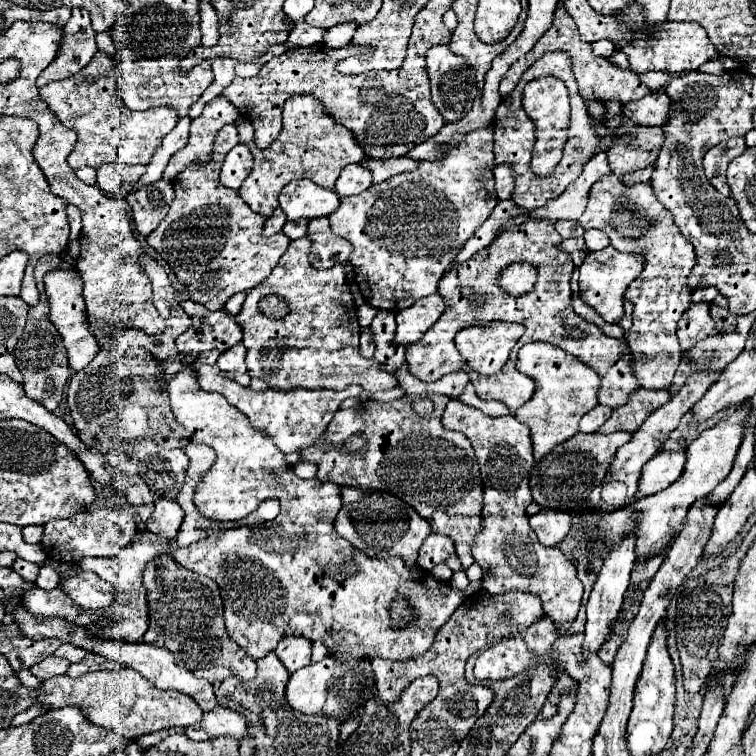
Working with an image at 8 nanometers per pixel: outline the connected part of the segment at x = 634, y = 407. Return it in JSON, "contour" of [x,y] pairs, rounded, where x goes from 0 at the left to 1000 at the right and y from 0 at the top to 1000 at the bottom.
{"contour":[[[843,515],[835,520],[832,530],[816,541],[811,541],[808,552],[790,567],[790,573],[813,573],[813,570],[843,570],[851,557],[885,530],[882,517],[856,517]]]}

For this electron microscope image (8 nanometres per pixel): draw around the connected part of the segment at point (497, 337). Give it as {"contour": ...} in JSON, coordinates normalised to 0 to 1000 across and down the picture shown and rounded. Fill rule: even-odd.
{"contour":[[[649,427],[642,433],[610,435],[602,446],[604,462],[620,485],[636,496],[655,496],[668,478],[679,456],[692,446],[694,433],[689,427]]]}

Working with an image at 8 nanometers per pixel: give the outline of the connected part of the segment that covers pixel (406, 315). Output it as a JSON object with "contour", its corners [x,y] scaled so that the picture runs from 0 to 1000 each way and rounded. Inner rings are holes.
{"contour":[[[581,388],[549,398],[541,409],[525,414],[525,440],[522,448],[528,456],[544,456],[560,446],[560,440],[581,425],[589,414],[589,398]]]}

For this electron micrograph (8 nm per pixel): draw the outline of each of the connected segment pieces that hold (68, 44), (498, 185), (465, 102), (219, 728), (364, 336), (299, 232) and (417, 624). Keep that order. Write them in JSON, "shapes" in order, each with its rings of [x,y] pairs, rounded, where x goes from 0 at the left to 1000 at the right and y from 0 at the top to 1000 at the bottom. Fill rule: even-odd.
{"shapes":[[[[99,9],[99,12],[94,12],[94,17],[97,17],[94,25],[83,36],[83,67],[65,86],[65,91],[52,99],[49,115],[57,115],[62,110],[97,102],[128,70],[126,41],[120,36],[115,12]]],[[[657,218],[652,224],[655,229],[655,253],[660,263],[673,263],[676,261],[676,250],[679,250],[679,229],[673,218]]],[[[591,60],[570,62],[562,70],[562,78],[565,78],[567,107],[570,107],[570,134],[573,134],[573,139],[581,144],[589,163],[610,160],[623,147],[626,134],[634,123],[631,115],[628,115],[628,94],[623,91],[623,86],[618,86],[618,81],[612,81],[610,75],[597,73]]],[[[284,935],[282,940],[269,943],[269,951],[253,962],[247,962],[247,975],[258,980],[284,978],[292,972],[311,975],[319,980],[329,967],[329,956],[319,943],[311,943],[300,935]]],[[[485,435],[485,438],[478,440],[478,456],[475,456],[475,462],[478,462],[480,472],[493,472],[496,454],[491,451],[491,435]]],[[[393,290],[393,292],[380,292],[377,300],[374,300],[374,308],[390,319],[390,316],[398,316],[406,311],[406,290]]],[[[245,483],[229,504],[224,504],[221,517],[234,560],[258,575],[263,586],[282,591],[287,599],[287,612],[258,649],[258,668],[271,684],[287,689],[313,689],[337,676],[351,660],[369,660],[372,665],[372,676],[361,689],[337,697],[298,700],[229,731],[229,739],[237,742],[237,747],[271,761],[290,774],[303,843],[335,872],[345,872],[364,861],[366,851],[382,840],[425,848],[448,874],[496,869],[541,874],[562,866],[581,832],[612,798],[612,782],[578,769],[567,755],[538,753],[528,737],[491,739],[472,729],[462,716],[454,716],[438,694],[451,673],[451,644],[443,639],[425,639],[422,634],[396,634],[388,626],[388,618],[374,610],[374,599],[369,599],[364,586],[351,573],[343,573],[313,538],[308,538],[295,522],[276,520],[263,512],[253,485]],[[522,792],[536,792],[549,808],[549,819],[533,829],[522,829],[517,811],[512,811],[512,803]]]]}

